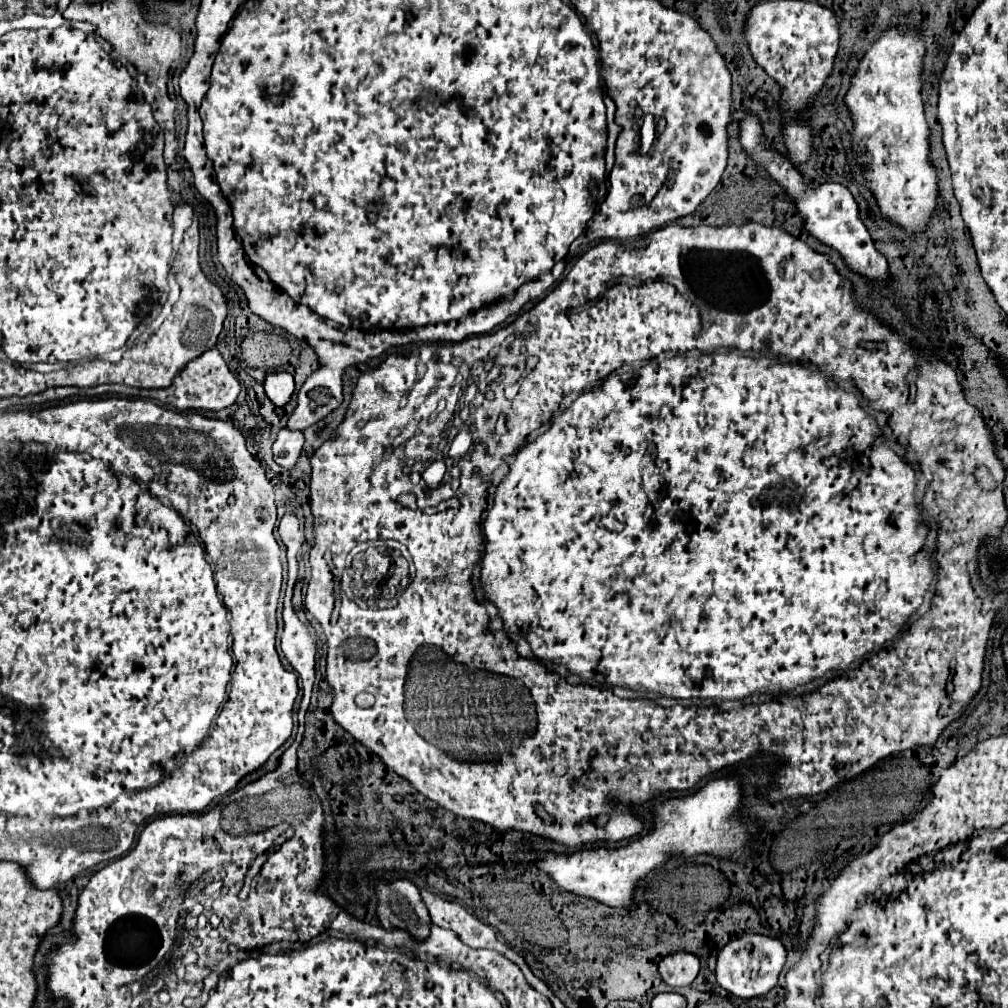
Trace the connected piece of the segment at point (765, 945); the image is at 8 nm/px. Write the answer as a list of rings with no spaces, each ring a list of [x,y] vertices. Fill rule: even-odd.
[[[743,934],[737,940],[731,940],[727,946],[719,950],[715,976],[721,988],[739,998],[755,998],[767,994],[779,980],[779,974],[785,966],[787,950],[777,938],[761,936],[761,934]]]

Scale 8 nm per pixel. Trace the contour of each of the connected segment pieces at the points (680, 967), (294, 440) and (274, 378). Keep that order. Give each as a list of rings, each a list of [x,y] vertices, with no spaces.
[[[689,952],[669,954],[659,962],[659,974],[669,986],[685,988],[699,974],[699,958]]]
[[[283,428],[279,434],[277,434],[277,440],[273,444],[273,458],[275,462],[281,466],[281,468],[287,468],[291,470],[299,456],[301,456],[301,450],[303,450],[303,432],[293,432],[289,428]]]
[[[289,372],[267,374],[265,394],[277,408],[283,408],[291,400],[293,390],[295,390],[295,382],[293,382],[293,376]]]

